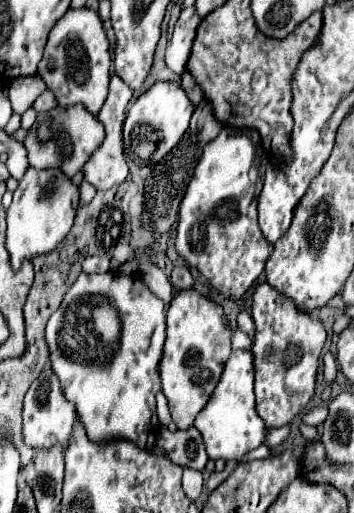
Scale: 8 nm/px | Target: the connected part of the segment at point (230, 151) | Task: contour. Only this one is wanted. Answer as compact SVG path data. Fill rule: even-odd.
M225 127L217 139L205 145L181 201L177 223L177 253L207 277L221 295L231 299L241 299L253 287L273 251L273 245L257 225L257 199L263 189L265 155L255 153L248 132ZM253 169L259 171L257 179L249 179Z

